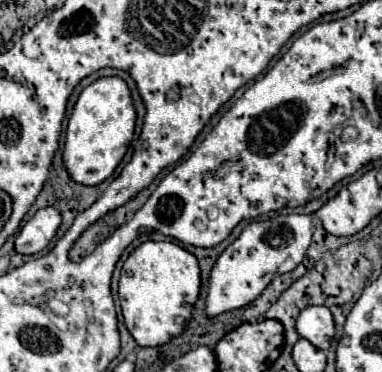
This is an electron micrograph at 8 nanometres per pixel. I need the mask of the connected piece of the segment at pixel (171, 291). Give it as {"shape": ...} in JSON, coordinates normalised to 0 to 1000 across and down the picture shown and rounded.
{"shape":[[[380,651],[327,699],[312,753],[312,806],[327,876],[364,930],[421,930],[474,898],[521,801],[526,726],[510,683],[458,651]]]}

